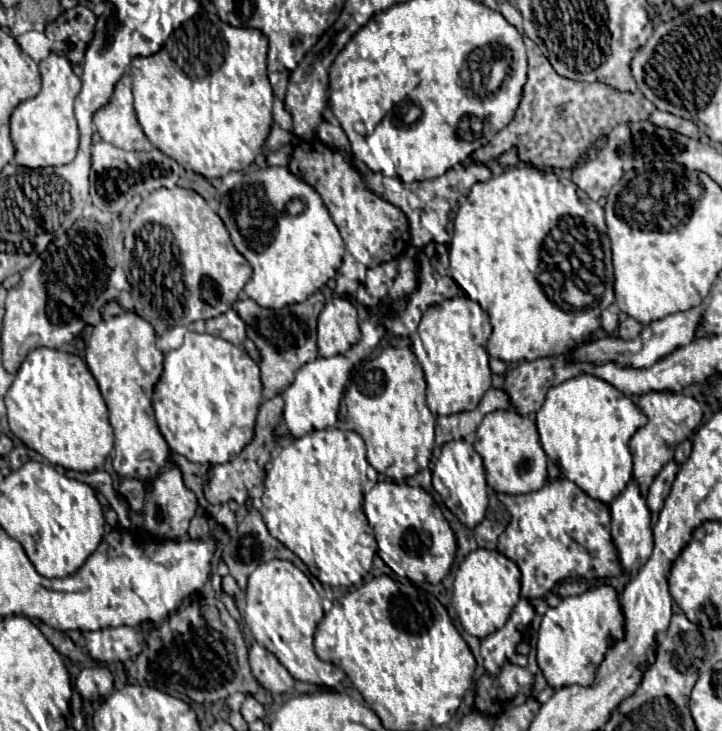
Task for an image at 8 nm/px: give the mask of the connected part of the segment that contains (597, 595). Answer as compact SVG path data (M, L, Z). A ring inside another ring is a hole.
M609 585L597 587L583 595L565 597L557 607L551 607L539 627L537 665L545 675L549 687L567 685L591 685L593 673L599 667L607 651L607 641L623 635L623 613L617 599L617 591Z

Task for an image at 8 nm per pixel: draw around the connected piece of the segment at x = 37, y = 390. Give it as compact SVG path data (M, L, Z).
M47 347L31 351L5 395L5 405L13 435L49 463L83 473L103 469L113 449L113 429L97 381L81 357Z

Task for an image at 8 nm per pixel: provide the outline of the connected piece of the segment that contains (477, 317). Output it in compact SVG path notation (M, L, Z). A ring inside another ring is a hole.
M466 295L431 305L421 319L417 333L425 352L414 353L424 371L426 401L431 413L453 415L477 407L491 387L491 369L486 344L492 333L488 314Z

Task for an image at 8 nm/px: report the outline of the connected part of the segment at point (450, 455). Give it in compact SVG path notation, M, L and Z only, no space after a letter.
M465 439L443 445L441 457L432 470L433 488L441 496L446 507L469 529L479 525L487 511L487 483L481 457L473 451L473 445Z

